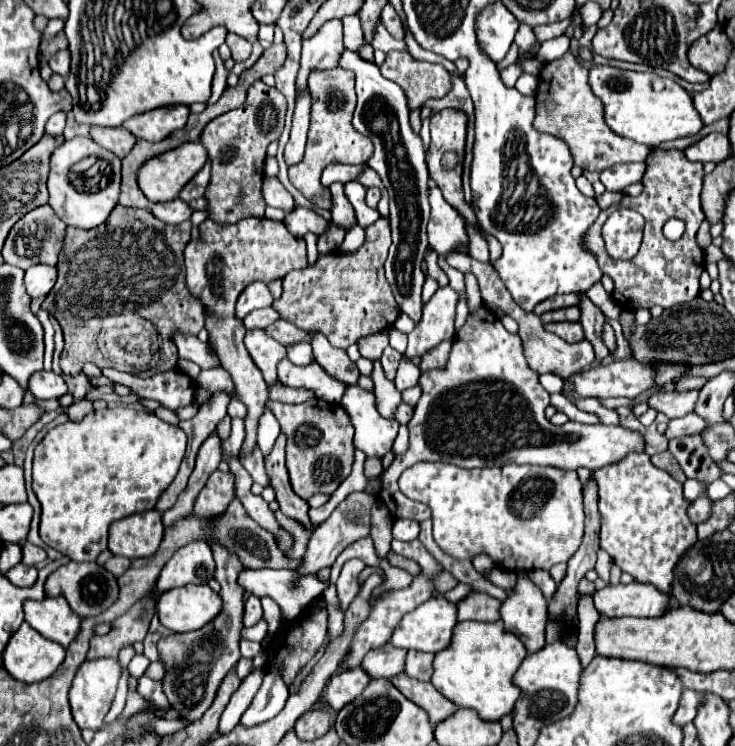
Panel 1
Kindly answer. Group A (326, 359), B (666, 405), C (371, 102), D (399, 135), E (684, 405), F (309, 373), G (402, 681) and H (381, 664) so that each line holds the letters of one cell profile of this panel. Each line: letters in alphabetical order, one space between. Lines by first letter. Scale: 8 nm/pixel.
A
B E
C D
F
G
H

